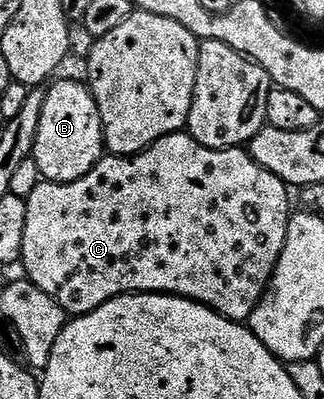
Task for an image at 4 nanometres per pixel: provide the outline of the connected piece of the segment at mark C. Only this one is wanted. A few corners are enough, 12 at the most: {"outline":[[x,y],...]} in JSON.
{"outline":[[187,132],[26,199],[65,315],[175,294],[247,323],[290,187]]}

